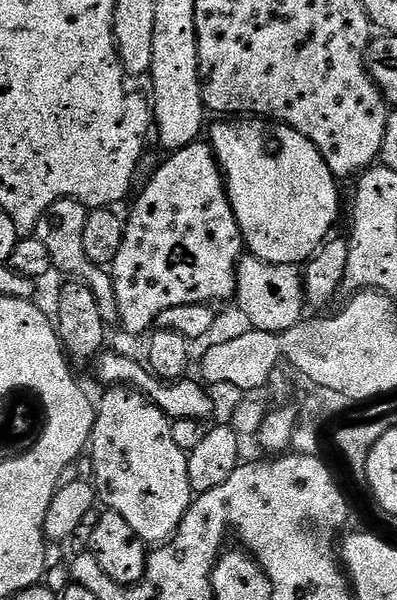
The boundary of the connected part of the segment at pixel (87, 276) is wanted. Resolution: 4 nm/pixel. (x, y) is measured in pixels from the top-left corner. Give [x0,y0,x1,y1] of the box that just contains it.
[35,200,119,326]

